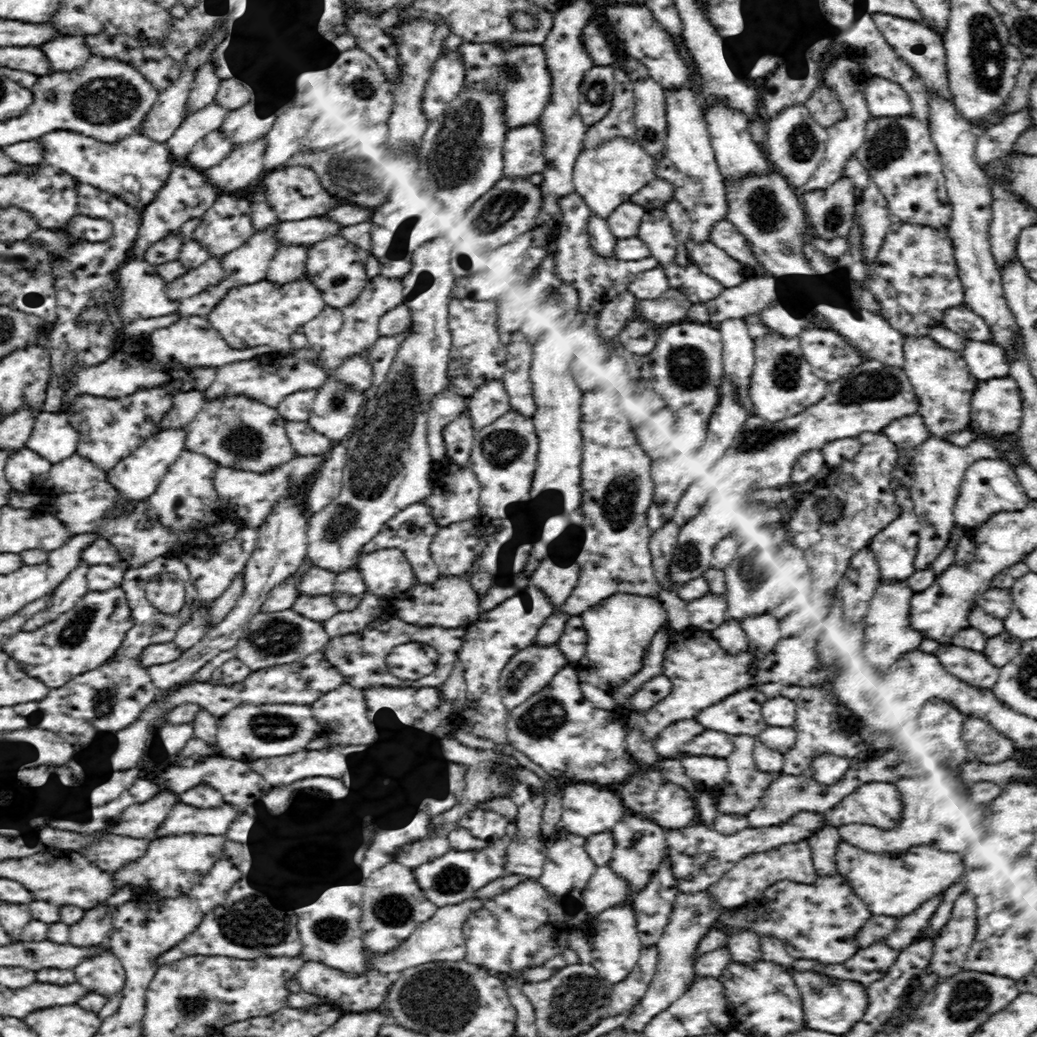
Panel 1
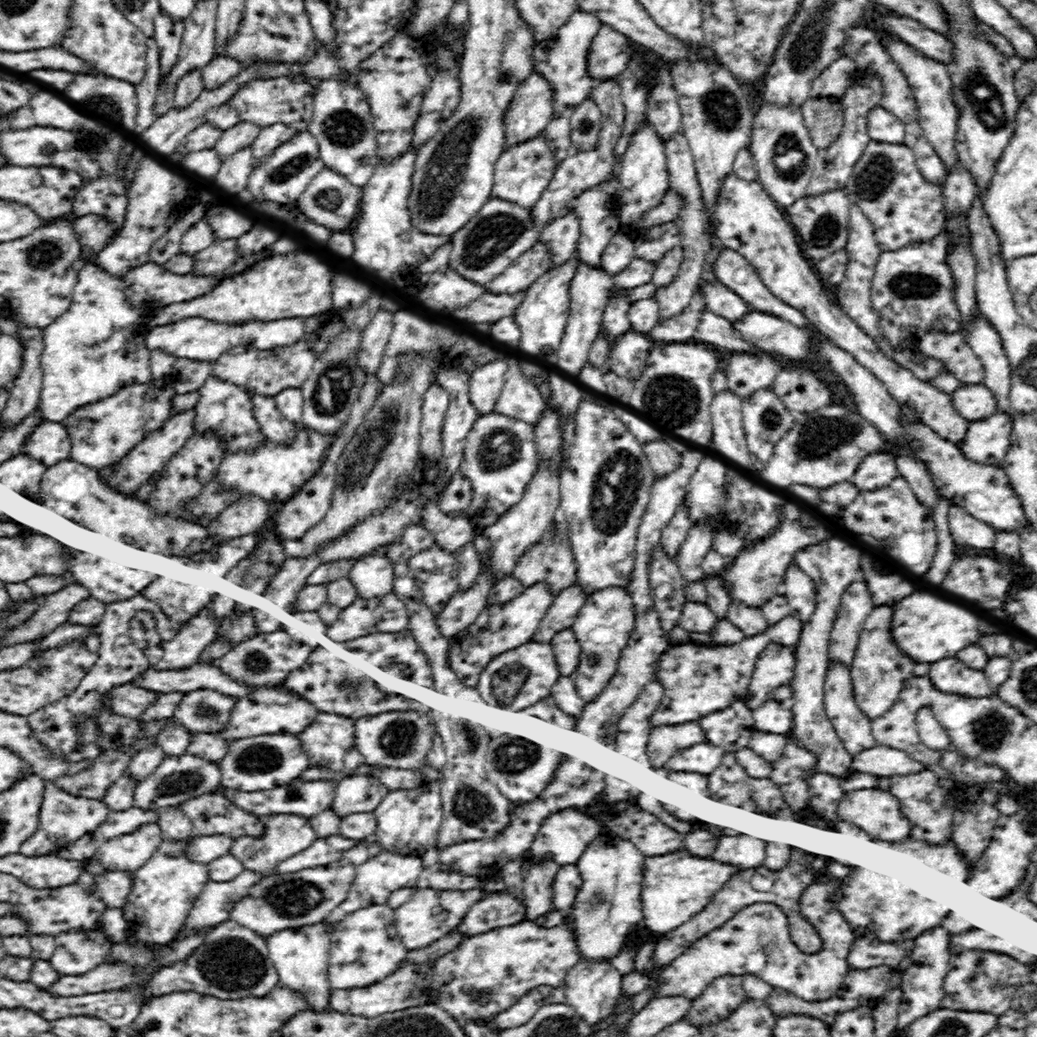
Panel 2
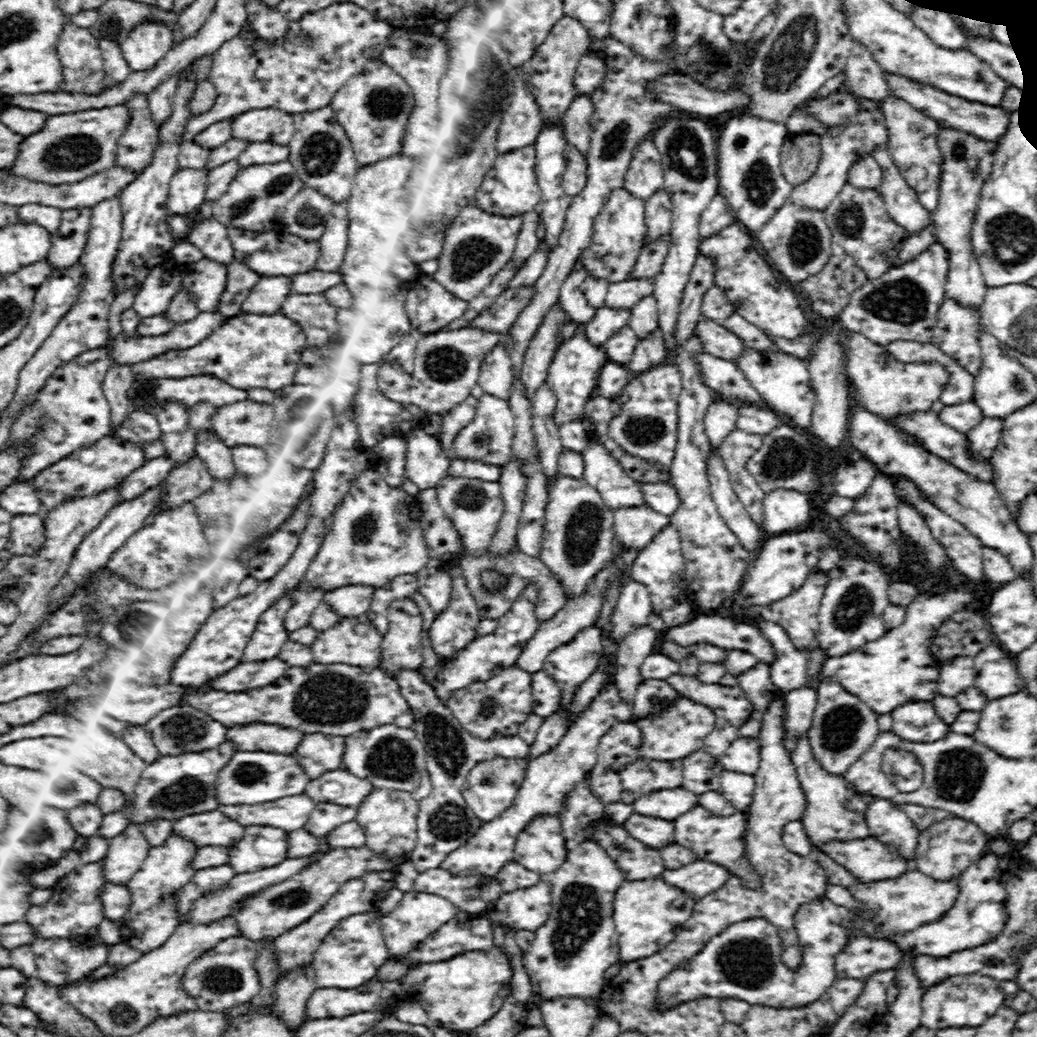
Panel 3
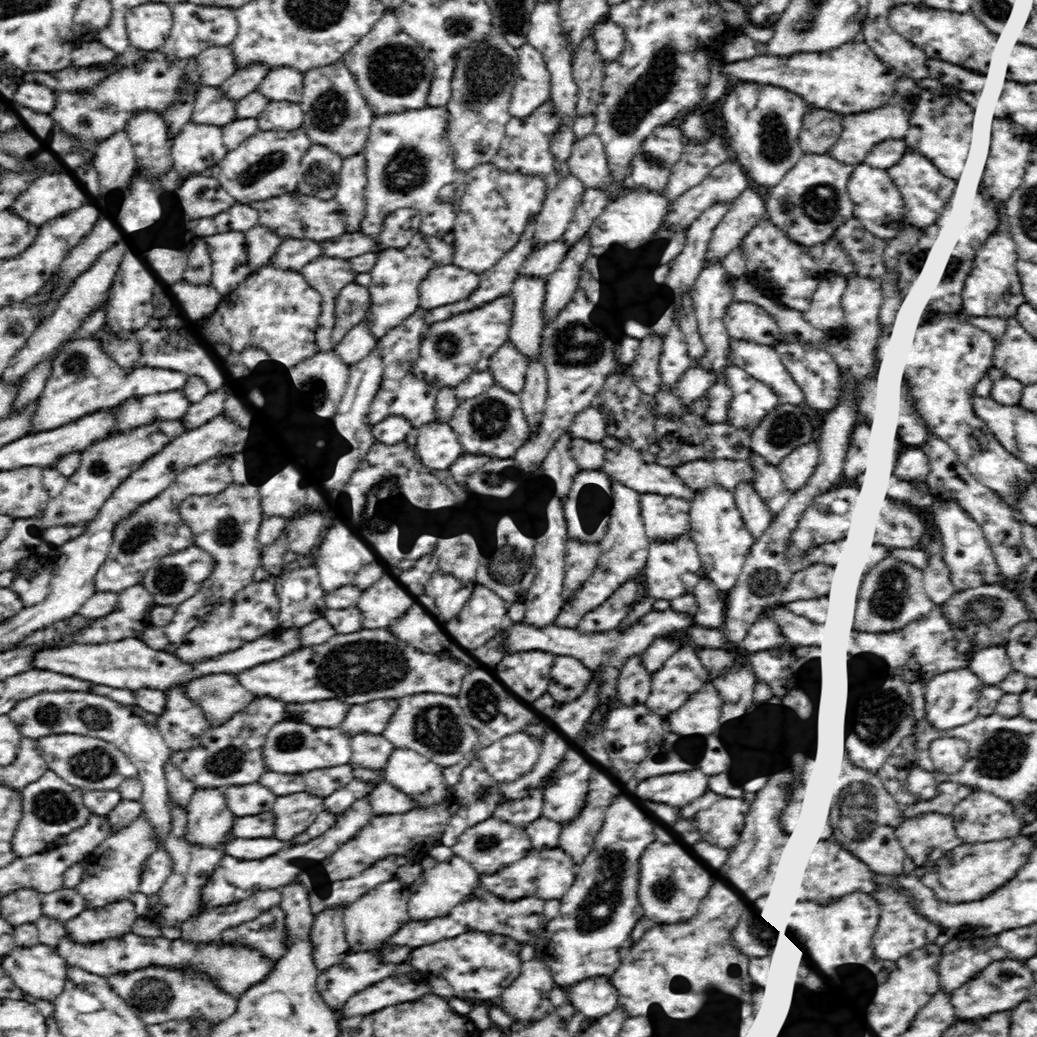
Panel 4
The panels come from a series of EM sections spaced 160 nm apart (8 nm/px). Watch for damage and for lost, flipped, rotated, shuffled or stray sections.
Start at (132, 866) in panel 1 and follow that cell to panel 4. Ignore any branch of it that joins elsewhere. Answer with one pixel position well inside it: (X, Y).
(208, 820)

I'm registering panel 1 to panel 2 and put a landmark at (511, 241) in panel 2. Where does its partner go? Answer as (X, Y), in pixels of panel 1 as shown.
(531, 206)

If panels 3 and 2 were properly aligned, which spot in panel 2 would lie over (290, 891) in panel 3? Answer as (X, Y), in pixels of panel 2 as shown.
(309, 882)

